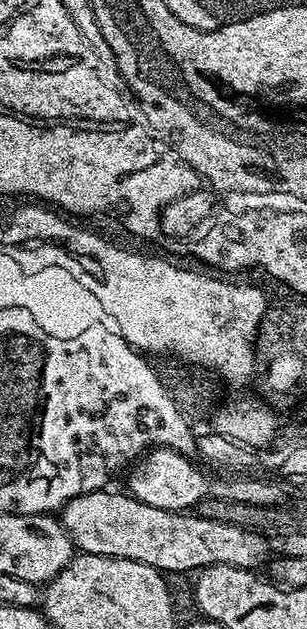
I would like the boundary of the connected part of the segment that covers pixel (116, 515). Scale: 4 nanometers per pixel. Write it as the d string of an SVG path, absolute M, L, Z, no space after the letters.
M112 490L97 492L82 492L75 496L61 509L61 523L71 543L80 553L88 552L98 556L112 556L125 558L133 562L141 562L145 566L153 566L164 574L170 572L191 572L202 570L210 564L232 564L238 568L258 569L258 564L266 565L267 556L266 535L249 528L238 528L225 522L217 522L209 518L201 518L197 514L188 514L186 511L170 512L161 510L157 506L149 506L145 502L135 499L130 494L122 496Z

